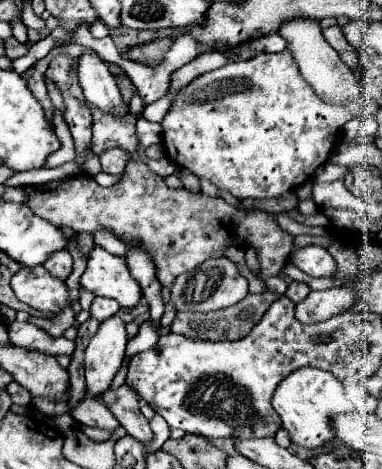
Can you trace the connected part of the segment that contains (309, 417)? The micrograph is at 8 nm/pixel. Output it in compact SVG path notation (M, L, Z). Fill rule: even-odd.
M300 367L288 373L274 389L272 407L280 415L282 427L290 433L290 439L306 449L320 449L334 437L328 425L328 417L332 417L332 413L352 411L352 407L346 405L342 397L340 381L332 373L316 367Z

